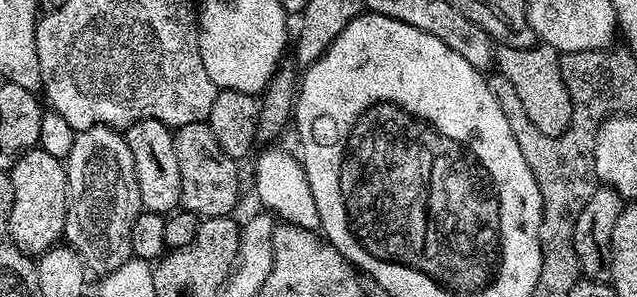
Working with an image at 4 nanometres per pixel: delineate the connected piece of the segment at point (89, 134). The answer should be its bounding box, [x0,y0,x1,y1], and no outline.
[65,126,143,274]

